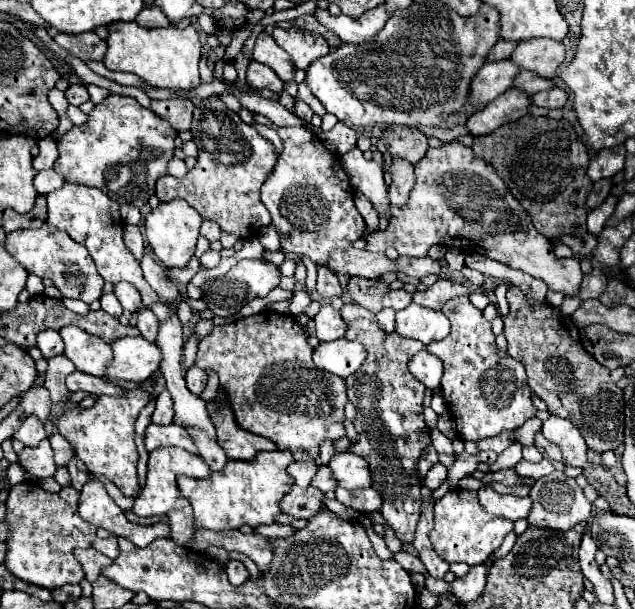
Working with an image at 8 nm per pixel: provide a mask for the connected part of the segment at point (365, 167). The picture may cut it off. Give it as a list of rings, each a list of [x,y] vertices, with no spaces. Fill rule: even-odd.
[[[358,147],[344,153],[340,161],[346,175],[350,177],[352,187],[358,193],[364,193],[368,199],[372,199],[378,213],[386,213],[386,217],[390,217],[390,203],[388,203],[388,191],[384,187],[382,167],[376,161],[366,161]]]

